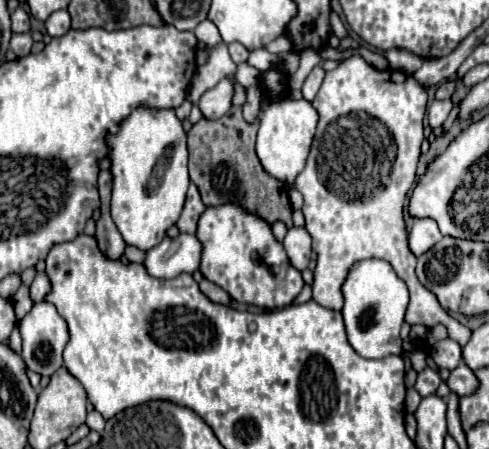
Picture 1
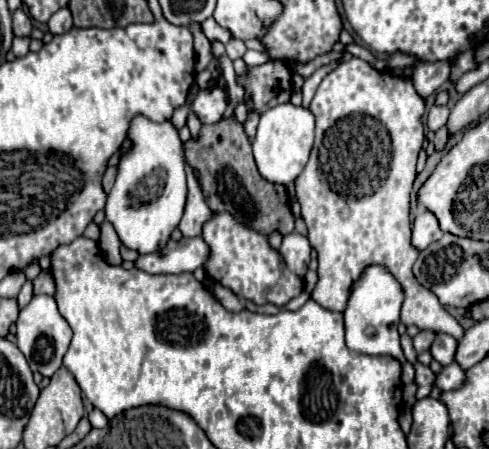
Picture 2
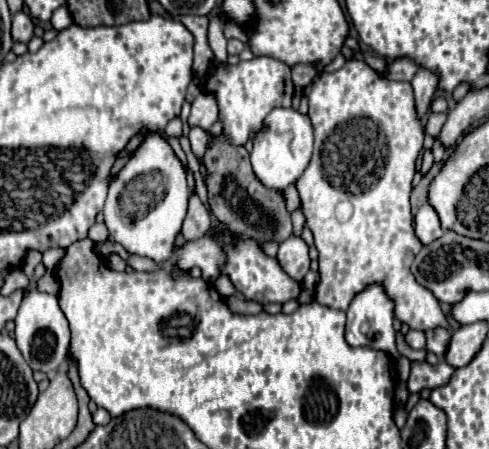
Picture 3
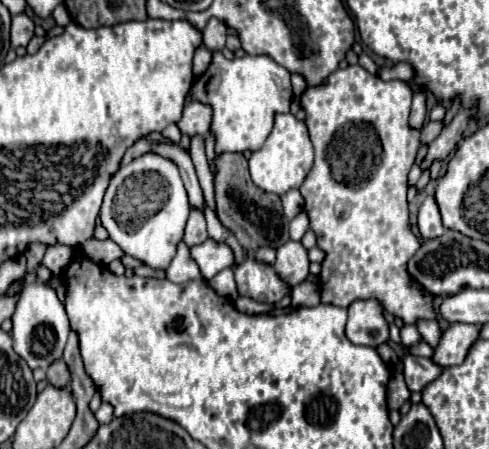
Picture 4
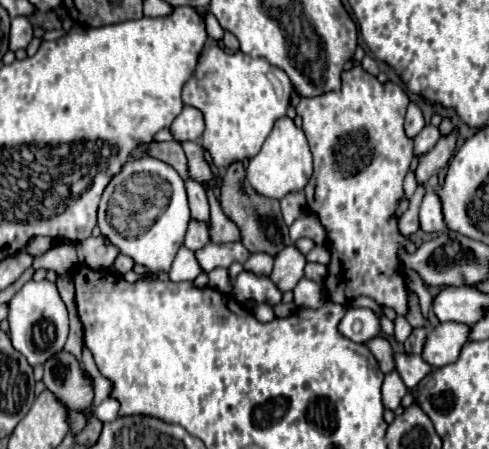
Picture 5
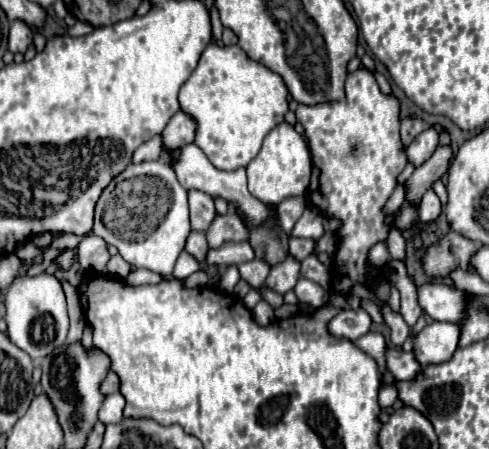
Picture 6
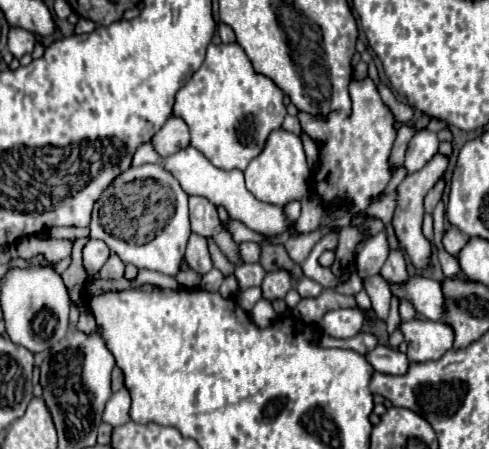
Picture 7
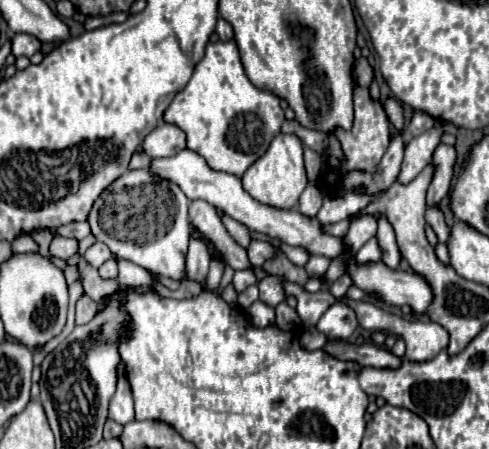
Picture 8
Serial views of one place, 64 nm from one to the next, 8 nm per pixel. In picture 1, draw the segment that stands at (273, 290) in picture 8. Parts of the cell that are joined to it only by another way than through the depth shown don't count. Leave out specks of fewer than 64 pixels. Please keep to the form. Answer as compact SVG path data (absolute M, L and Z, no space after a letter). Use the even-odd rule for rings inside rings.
M296 226L288 230L288 234L286 234L284 242L282 242L282 246L284 246L286 254L288 254L290 264L292 264L296 270L300 270L300 272L302 272L304 268L308 268L310 252L312 252L310 244L312 244L312 238L310 238L310 234L306 232L306 228L296 228Z

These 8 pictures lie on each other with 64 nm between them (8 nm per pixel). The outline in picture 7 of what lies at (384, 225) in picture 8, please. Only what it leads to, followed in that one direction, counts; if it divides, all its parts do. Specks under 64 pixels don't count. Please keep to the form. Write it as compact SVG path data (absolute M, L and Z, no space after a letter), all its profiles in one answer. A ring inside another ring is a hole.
M390 250L388 260L382 266L382 276L386 280L408 280L408 272L406 272L404 252L402 250Z

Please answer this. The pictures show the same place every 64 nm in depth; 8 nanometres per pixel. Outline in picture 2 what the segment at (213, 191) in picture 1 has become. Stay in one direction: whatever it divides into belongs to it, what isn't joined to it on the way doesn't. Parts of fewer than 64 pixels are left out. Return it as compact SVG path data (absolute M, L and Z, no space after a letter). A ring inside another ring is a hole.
M224 118L216 124L202 126L198 140L186 142L186 160L200 172L202 192L212 212L228 212L236 222L252 228L264 236L280 232L282 236L294 230L294 216L290 212L290 198L284 186L268 184L258 172L252 158L252 146L244 128L232 118Z

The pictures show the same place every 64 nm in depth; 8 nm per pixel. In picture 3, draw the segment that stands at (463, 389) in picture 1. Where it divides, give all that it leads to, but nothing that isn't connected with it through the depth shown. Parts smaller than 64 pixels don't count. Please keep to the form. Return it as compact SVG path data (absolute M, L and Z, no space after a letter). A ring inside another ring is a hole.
M440 360L436 366L428 362L410 362L410 376L408 376L408 390L412 394L424 390L424 388L438 388L440 384L448 382L448 376L452 376L454 368Z

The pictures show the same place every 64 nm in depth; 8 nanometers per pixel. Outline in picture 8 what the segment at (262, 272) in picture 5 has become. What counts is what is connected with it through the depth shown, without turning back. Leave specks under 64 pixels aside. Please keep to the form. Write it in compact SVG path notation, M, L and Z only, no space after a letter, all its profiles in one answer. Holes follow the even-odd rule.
M238 270L234 272L234 280L232 280L232 286L236 292L242 292L244 288L248 288L250 284L256 284L256 276L252 270Z

